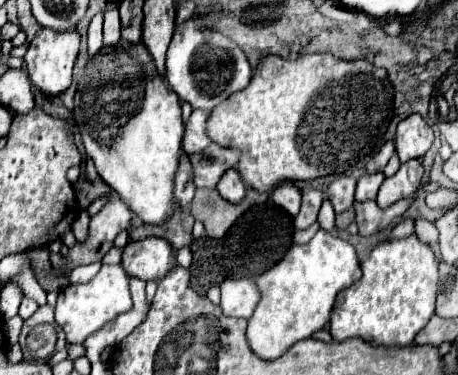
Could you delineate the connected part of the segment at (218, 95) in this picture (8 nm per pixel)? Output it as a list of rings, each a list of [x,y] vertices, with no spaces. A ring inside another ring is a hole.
[[[194,18],[174,30],[174,38],[166,54],[166,80],[182,102],[188,102],[192,108],[212,112],[230,98],[230,94],[244,90],[250,84],[252,68],[240,46],[200,24],[202,22]]]

